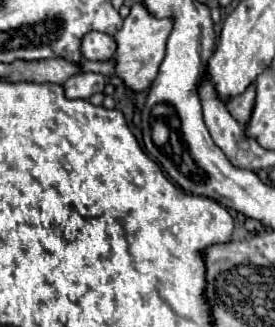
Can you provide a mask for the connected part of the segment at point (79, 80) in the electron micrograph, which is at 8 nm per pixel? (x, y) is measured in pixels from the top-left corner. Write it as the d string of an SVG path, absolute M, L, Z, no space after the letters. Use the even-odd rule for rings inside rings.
M79 72L63 84L65 96L69 100L89 98L95 92L103 92L103 88L105 88L105 78L101 74L95 74L95 72Z

